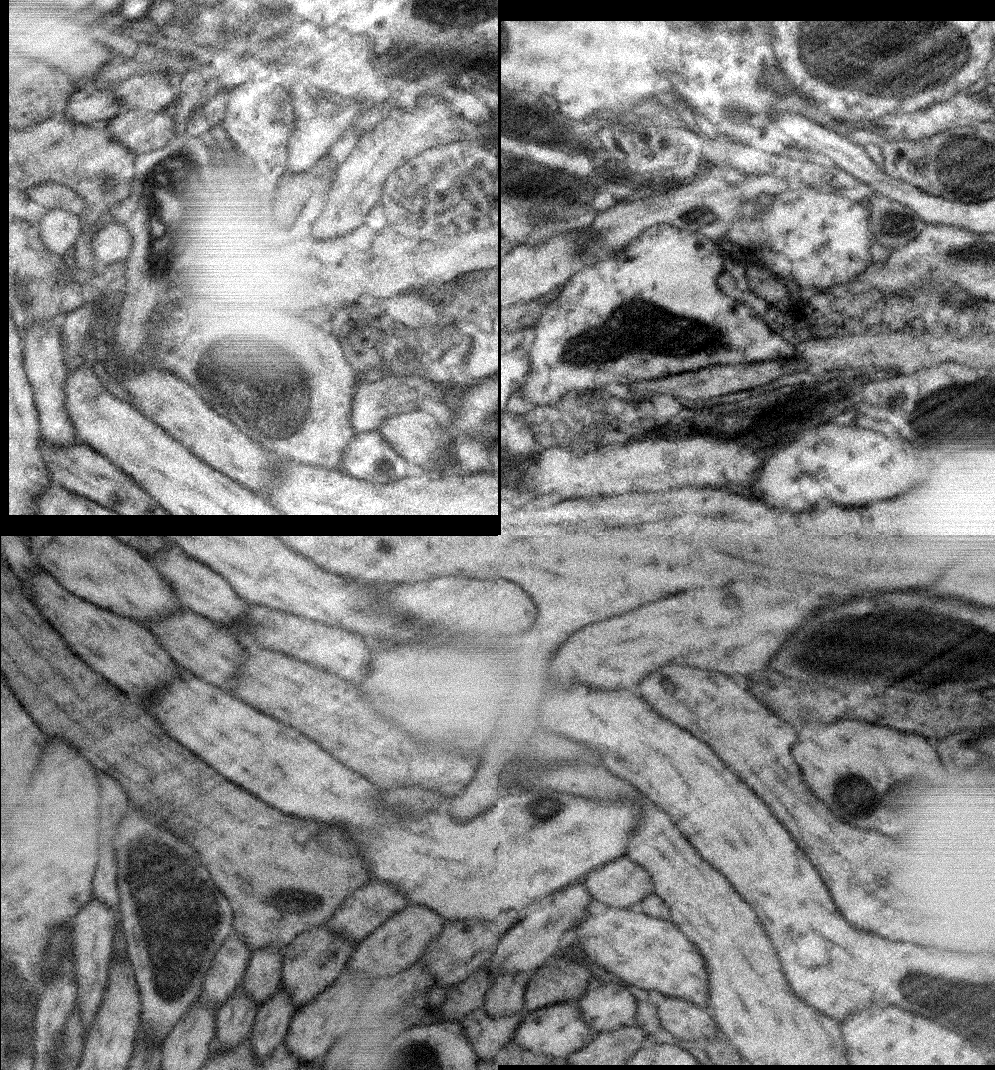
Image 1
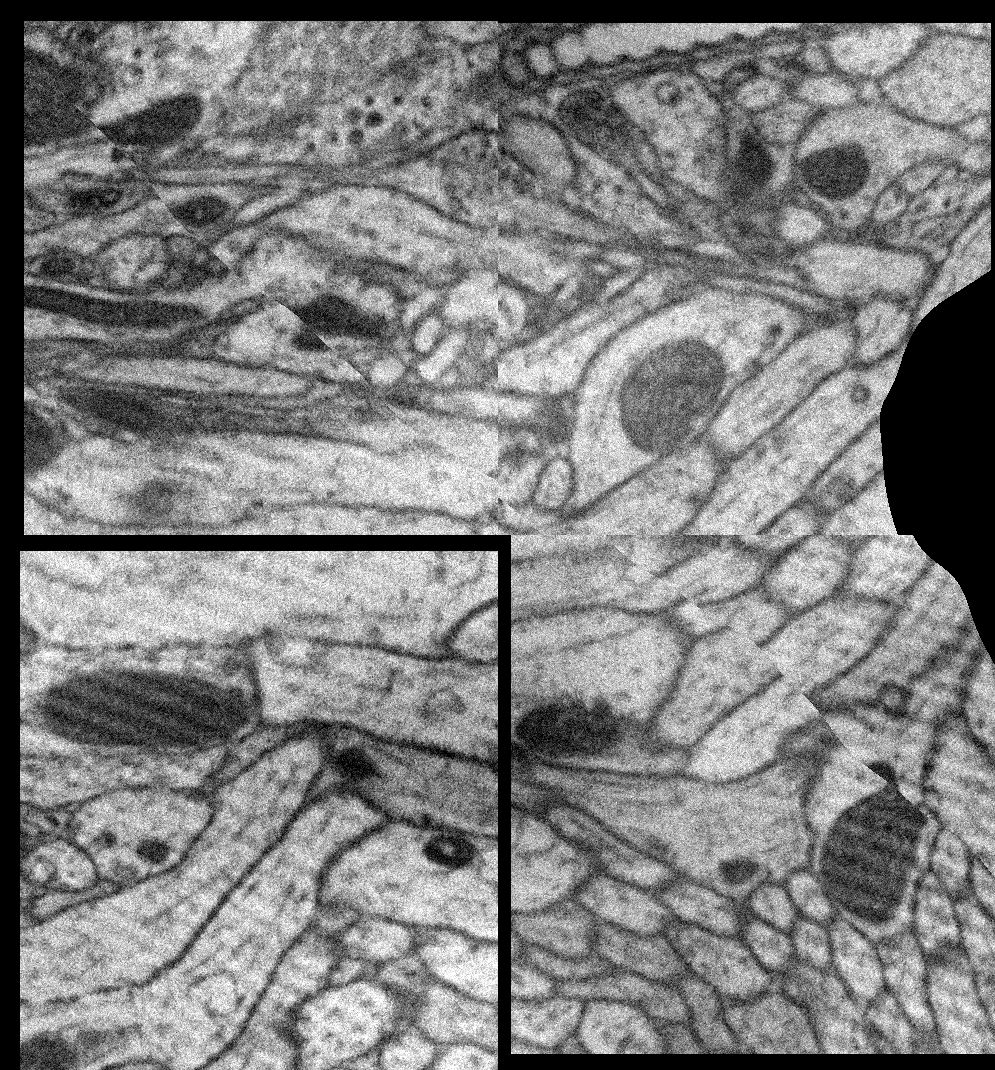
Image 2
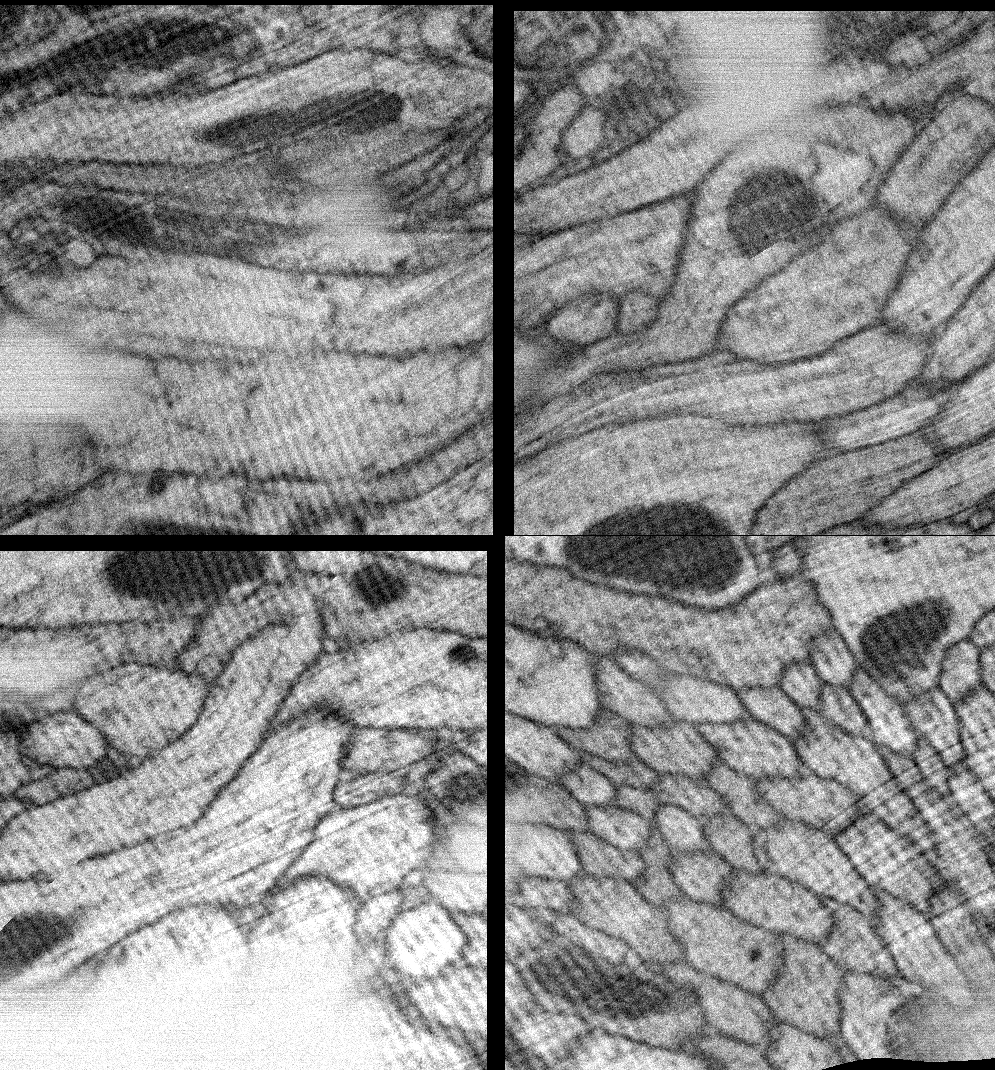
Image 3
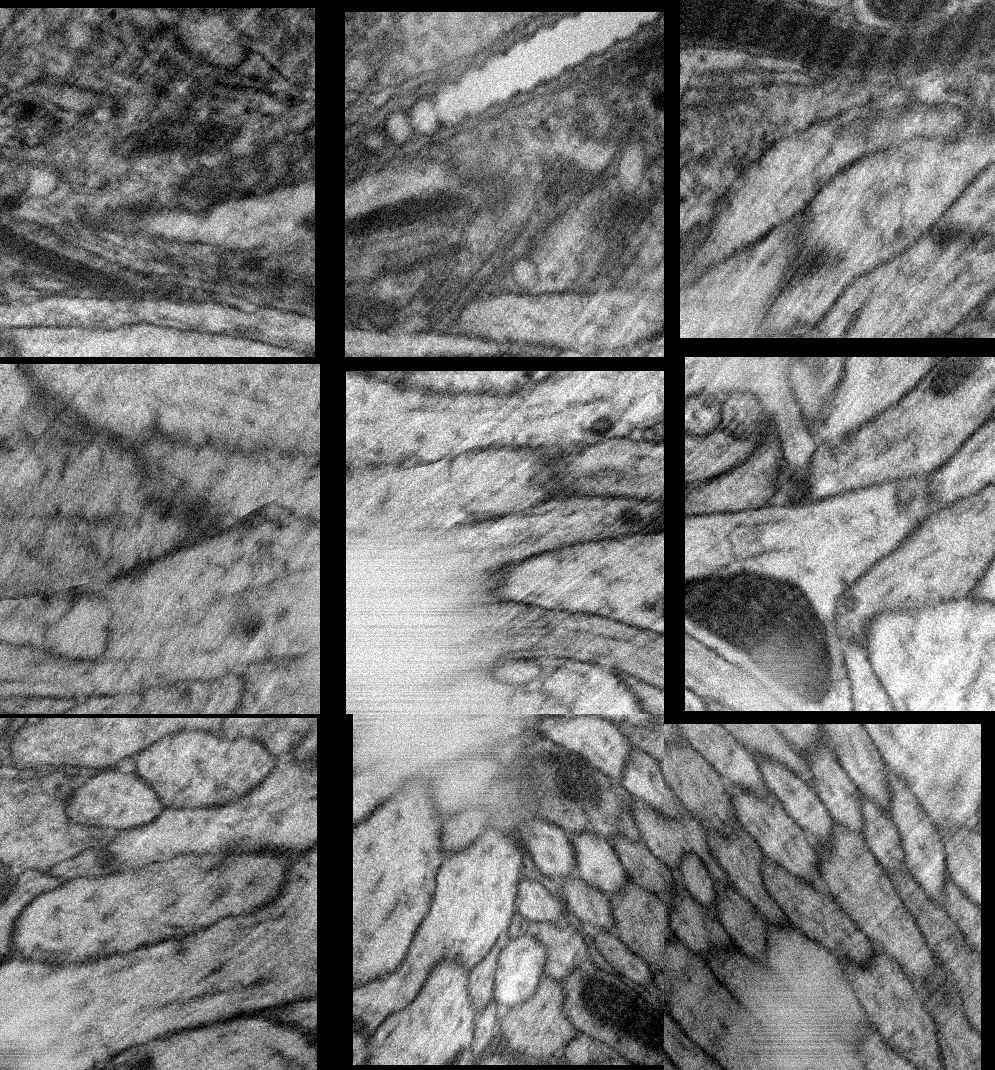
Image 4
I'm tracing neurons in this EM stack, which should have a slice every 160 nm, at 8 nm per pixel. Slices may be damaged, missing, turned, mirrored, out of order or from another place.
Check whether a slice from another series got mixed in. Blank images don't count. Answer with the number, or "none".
none

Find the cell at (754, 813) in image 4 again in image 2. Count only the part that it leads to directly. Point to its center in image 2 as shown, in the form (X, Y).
(726, 963)

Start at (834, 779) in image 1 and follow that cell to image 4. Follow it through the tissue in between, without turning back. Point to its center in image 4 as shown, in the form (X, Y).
(197, 770)

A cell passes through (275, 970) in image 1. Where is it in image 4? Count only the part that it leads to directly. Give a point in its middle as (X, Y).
(749, 589)

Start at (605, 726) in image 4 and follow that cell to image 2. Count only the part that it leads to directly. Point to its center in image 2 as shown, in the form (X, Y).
(485, 971)

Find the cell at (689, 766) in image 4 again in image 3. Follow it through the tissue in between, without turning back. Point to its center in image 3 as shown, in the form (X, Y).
(674, 748)

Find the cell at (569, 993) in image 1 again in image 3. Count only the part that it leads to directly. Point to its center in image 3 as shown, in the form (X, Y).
(482, 799)

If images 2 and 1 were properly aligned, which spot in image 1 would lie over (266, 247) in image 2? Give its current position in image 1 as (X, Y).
(673, 264)

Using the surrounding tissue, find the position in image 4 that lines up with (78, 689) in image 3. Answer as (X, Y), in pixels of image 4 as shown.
(147, 748)

